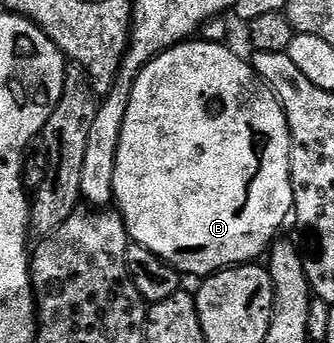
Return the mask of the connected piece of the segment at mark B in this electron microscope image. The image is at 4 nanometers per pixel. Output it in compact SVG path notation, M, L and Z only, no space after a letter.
M187 41L179 43L177 47L169 47L163 55L157 55L150 64L138 73L138 80L134 82L134 88L130 94L128 101L128 113L124 117L124 129L120 129L120 145L116 153L116 177L114 178L114 203L120 212L122 219L126 222L126 231L130 234L131 240L138 243L144 249L148 249L152 253L156 253L156 257L160 257L164 261L168 261L175 269L181 271L183 276L198 275L197 277L209 277L216 271L224 271L228 267L237 267L245 265L251 261L257 260L258 254L265 252L279 238L282 226L286 223L286 218L291 218L294 211L294 186L292 185L292 177L290 176L290 130L288 129L288 121L286 120L286 110L282 104L278 102L278 96L270 90L270 86L255 73L253 66L249 62L246 63L234 51L229 51L222 41L201 41L202 43L194 43L195 41Z

